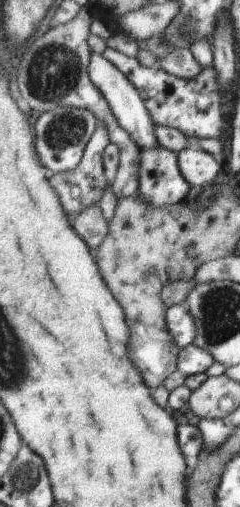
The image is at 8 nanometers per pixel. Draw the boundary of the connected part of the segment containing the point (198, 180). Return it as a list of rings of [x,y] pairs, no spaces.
[[[188,147],[179,155],[185,178],[195,187],[204,187],[213,183],[224,167],[213,153],[209,153],[205,149]]]

